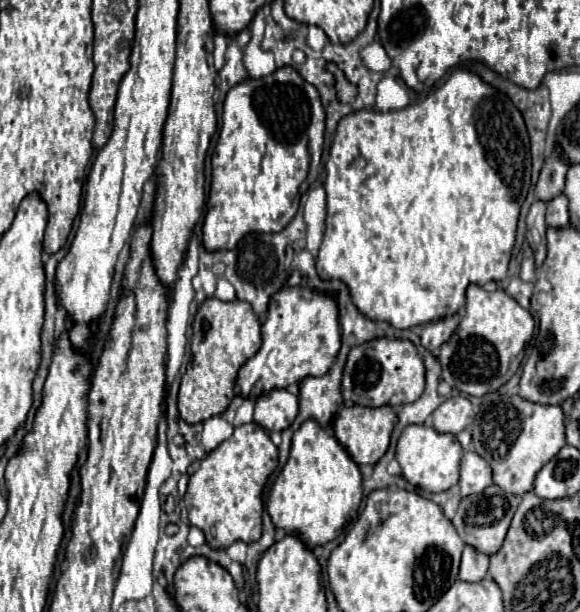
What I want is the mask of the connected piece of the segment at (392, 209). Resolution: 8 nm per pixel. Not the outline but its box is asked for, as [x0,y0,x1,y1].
[317,69,531,329]

